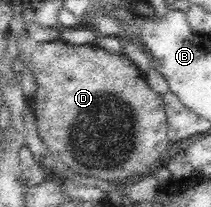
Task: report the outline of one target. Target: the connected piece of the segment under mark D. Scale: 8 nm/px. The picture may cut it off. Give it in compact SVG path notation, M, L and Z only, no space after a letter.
M24 35L18 41L18 44L20 44L20 52L22 52L22 64L26 65L32 71L36 79L36 84L38 84L38 90L30 101L31 109L37 121L37 132L47 147L46 151L50 151L54 158L57 158L66 166L66 169L70 168L74 173L81 174L82 176L94 176L104 179L104 181L108 181L110 184L116 186L135 182L144 176L156 175L158 169L155 164L163 157L170 143L167 138L168 122L166 112L164 111L164 103L160 95L148 86L144 74L138 70L138 67L122 51L119 53L110 53L106 49L102 49L102 47L95 46L94 44L69 45L61 39L39 43L31 39L28 35Z

